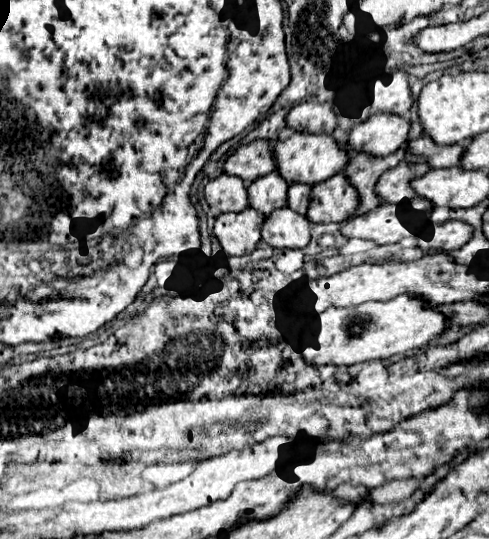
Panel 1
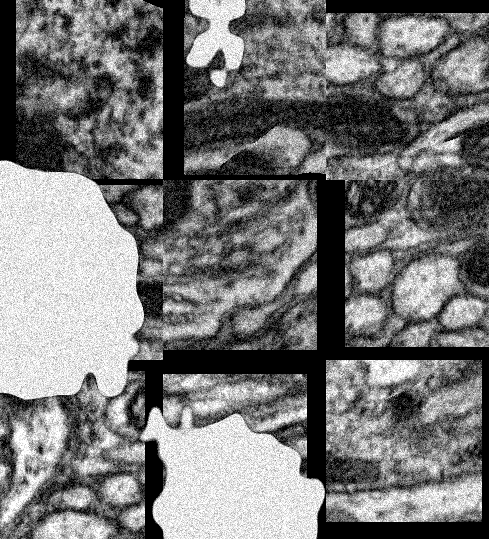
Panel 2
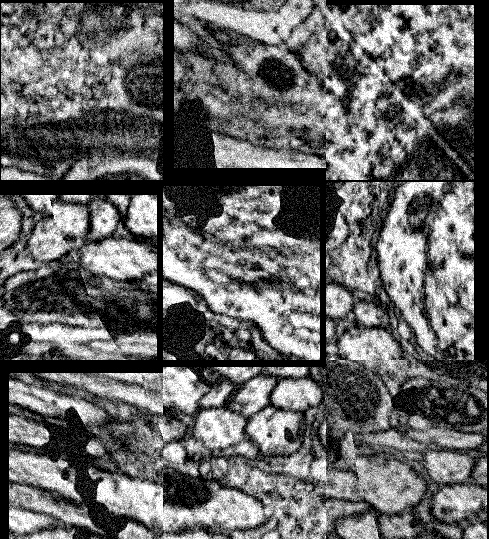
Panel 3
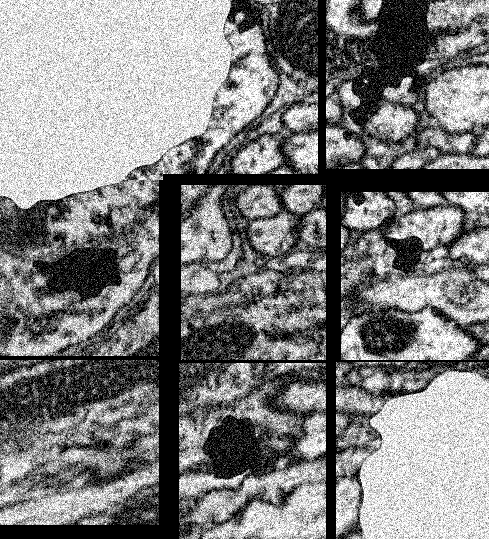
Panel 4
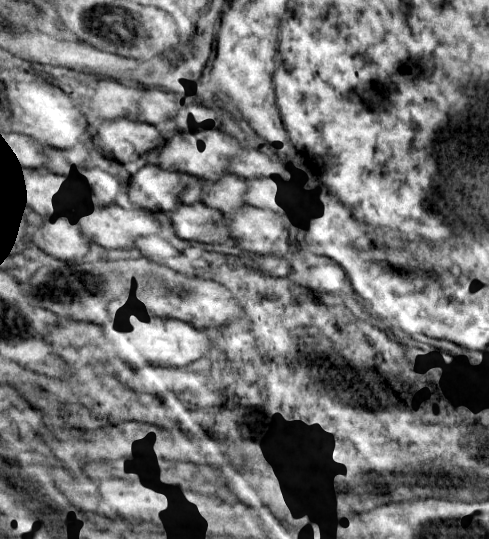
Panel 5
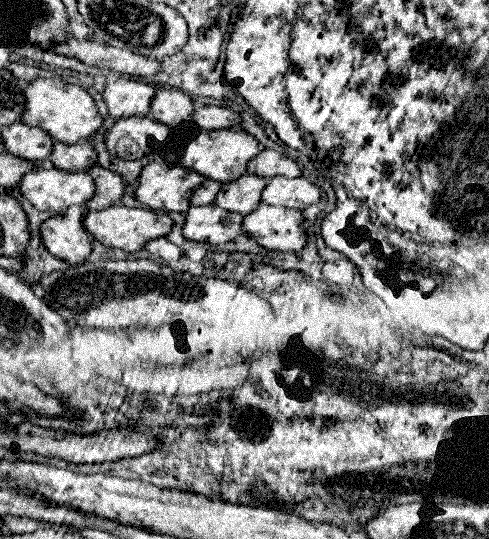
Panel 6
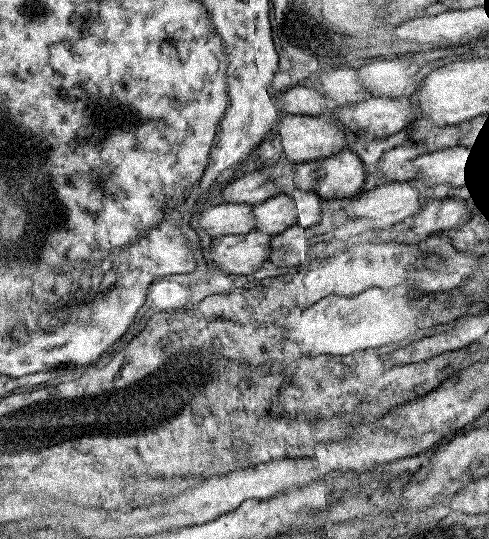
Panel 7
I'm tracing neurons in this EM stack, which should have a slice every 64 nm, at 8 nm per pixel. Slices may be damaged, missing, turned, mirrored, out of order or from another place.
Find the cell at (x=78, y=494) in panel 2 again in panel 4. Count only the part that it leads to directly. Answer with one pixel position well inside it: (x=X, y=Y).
(x=301, y=118)

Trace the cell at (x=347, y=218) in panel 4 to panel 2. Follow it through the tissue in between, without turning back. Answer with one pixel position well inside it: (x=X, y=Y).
(x=156, y=206)

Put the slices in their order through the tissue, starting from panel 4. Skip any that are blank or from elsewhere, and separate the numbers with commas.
4, 1, 7, 5, 6, 3, 2

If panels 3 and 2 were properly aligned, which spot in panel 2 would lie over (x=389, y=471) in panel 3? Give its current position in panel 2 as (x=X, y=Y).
(x=425, y=271)

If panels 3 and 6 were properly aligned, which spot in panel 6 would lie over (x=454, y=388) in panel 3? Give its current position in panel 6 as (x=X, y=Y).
(x=145, y=5)

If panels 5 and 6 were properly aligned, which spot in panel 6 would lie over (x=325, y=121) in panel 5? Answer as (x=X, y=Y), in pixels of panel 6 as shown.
(x=334, y=118)

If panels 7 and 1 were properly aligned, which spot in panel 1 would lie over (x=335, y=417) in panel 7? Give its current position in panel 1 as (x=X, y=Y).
(x=345, y=429)

